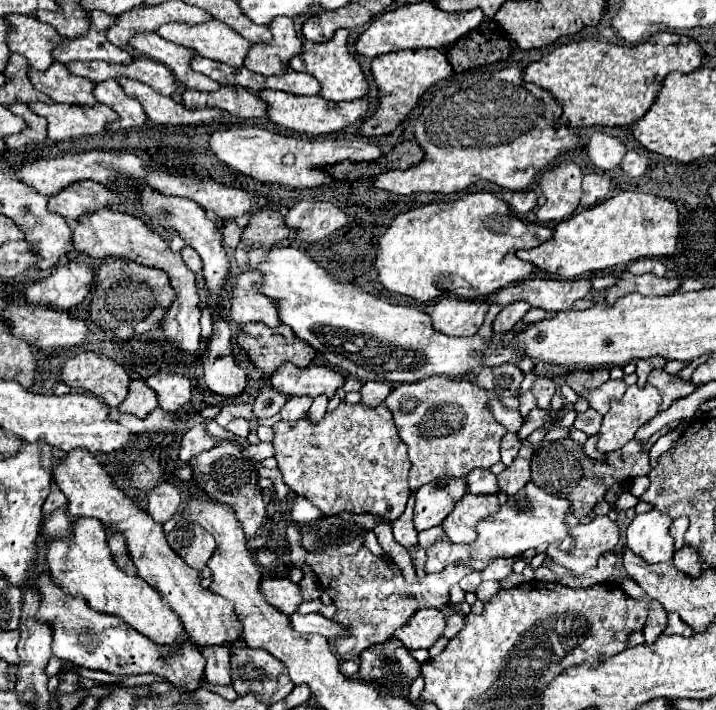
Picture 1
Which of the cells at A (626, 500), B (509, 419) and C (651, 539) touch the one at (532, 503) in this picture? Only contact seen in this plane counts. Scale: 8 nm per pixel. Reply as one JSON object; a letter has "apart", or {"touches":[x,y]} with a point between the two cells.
{"A":"apart","B":"apart","C":"apart"}

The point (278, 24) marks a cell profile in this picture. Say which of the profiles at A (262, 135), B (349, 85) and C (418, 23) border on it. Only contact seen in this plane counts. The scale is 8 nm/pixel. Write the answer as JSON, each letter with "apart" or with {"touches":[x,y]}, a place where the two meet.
{"A":"apart","B":{"touches":[291,58]},"C":"apart"}

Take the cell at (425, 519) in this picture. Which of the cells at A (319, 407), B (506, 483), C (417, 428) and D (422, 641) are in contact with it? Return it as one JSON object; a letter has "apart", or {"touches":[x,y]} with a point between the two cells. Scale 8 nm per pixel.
{"A":"apart","B":"apart","C":{"touches":[439,478]},"D":"apart"}

